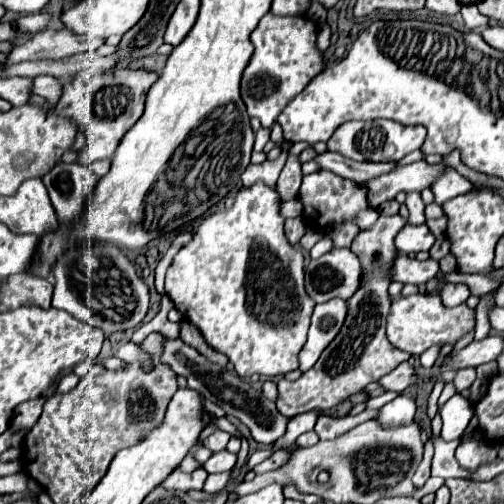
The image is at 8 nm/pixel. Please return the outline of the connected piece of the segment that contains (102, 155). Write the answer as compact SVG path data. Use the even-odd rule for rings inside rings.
M121 69L115 73L101 73L101 75L89 75L89 71L81 71L65 83L61 99L55 107L55 115L73 117L77 121L77 127L85 133L87 145L79 151L79 163L89 165L97 159L111 159L121 137L135 125L135 121L143 113L143 103L147 89L157 81L155 71L143 71L143 69Z

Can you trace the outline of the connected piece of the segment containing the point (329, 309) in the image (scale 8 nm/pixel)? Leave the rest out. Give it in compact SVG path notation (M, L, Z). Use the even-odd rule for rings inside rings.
M331 299L329 303L315 305L309 335L307 335L307 341L299 353L299 371L307 371L311 365L315 365L315 361L319 359L323 349L339 333L345 313L347 313L345 309L347 309L347 305L337 303L337 299Z

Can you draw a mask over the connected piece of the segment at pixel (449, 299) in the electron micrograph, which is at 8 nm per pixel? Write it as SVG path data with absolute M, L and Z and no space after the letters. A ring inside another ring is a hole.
M445 283L441 289L441 299L447 307L455 307L459 303L465 303L469 295L471 295L471 291L463 283Z

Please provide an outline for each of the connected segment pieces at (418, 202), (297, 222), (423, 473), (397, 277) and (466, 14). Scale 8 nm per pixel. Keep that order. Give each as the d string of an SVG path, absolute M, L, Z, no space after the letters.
M409 192L406 195L405 205L408 208L408 219L410 224L425 223L425 203L422 200L420 192Z
M303 217L287 219L287 221L285 221L285 235L287 235L287 239L289 239L289 243L291 243L291 245L297 245L305 231L307 231L307 227L305 227Z
M427 440L424 444L424 453L421 463L419 464L417 471L412 477L415 487L422 487L431 476L431 464L434 454L434 447L431 440Z
M403 253L397 255L395 259L395 271L393 271L393 281L399 283L413 283L413 285L423 285L427 281L431 281L433 277L439 275L439 261L435 259L425 259L425 261L417 261L415 257L407 257Z
M463 5L461 15L463 15L463 21L465 21L467 29L477 29L477 27L483 27L483 25L489 23L489 17L481 15L477 5Z

